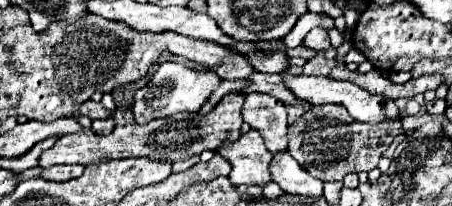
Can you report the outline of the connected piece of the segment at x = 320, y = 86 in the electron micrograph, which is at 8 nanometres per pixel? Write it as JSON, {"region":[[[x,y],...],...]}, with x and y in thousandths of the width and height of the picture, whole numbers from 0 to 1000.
{"region":[[[624,350],[624,408],[637,417],[637,437],[646,437],[646,456],[673,495],[686,505],[757,505],[765,515],[765,534],[774,544],[779,573],[796,583],[796,592],[814,592],[814,602],[836,602],[836,592],[872,592],[885,583],[885,534],[876,515],[872,485],[841,466],[841,456],[819,456],[805,427],[796,427],[783,398],[765,398],[765,388],[739,388],[726,369],[646,369],[637,350]]]}

